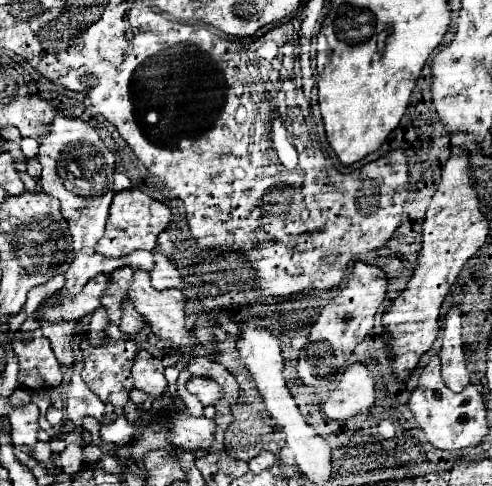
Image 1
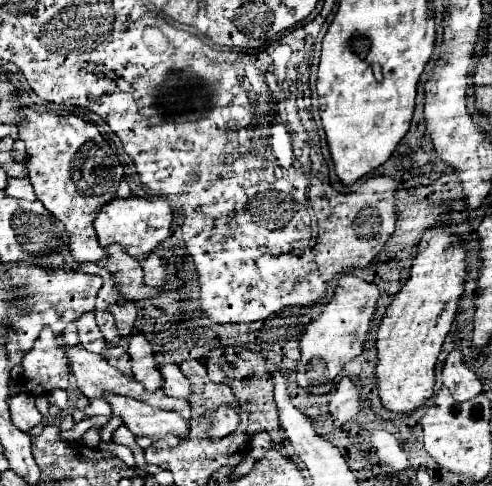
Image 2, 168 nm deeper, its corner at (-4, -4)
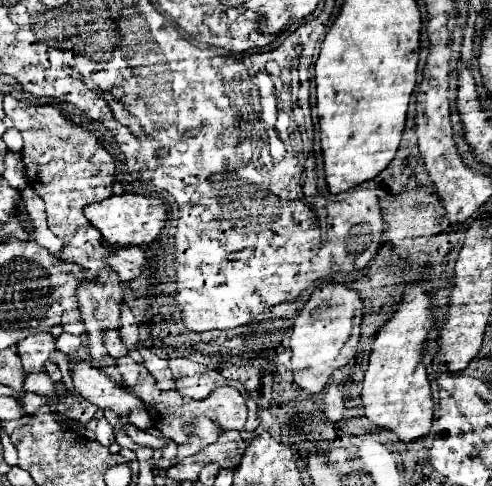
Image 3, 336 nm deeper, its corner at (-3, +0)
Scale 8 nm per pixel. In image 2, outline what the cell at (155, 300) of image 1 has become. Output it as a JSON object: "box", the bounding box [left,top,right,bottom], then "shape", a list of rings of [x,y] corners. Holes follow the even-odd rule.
{"box":[99,246,161,302],"shape":[[[109,246],[107,258],[99,262],[99,266],[115,276],[115,282],[121,286],[121,296],[129,302],[155,300],[161,294],[157,288],[149,288],[141,282],[141,264],[119,246]]]}

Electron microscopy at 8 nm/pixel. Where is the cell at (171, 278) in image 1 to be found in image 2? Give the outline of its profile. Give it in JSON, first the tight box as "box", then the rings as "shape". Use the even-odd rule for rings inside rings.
{"box":[141,254,167,288],"shape":[[[157,254],[143,258],[141,266],[143,266],[143,272],[145,272],[145,284],[147,286],[159,288],[167,282],[167,264]]]}

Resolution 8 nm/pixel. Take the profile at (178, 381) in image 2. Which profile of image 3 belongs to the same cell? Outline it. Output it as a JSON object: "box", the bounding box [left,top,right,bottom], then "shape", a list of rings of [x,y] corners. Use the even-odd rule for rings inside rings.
{"box":[139,346,175,390],"shape":[[[140,346],[139,352],[142,356],[145,368],[152,374],[161,390],[170,390],[175,386],[172,372],[167,366],[167,360],[159,358],[150,349]]]}

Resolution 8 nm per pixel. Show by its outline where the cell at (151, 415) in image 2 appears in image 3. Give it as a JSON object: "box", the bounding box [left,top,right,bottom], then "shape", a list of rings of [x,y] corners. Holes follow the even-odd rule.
{"box":[70,362,144,416],"shape":[[[90,362],[74,364],[70,368],[70,378],[76,392],[80,392],[84,400],[96,404],[102,410],[110,408],[118,416],[122,416],[130,414],[136,408],[144,408],[144,402],[140,402],[140,398],[116,386],[112,380],[106,378],[106,374],[100,368],[92,366]]]}

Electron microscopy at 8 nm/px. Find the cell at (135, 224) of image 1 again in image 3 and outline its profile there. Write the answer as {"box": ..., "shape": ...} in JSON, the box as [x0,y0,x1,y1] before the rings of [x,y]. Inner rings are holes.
{"box":[84,194,166,246],"shape":[[[120,194],[110,196],[106,200],[94,202],[84,208],[84,214],[92,226],[96,226],[102,234],[102,240],[110,246],[148,246],[156,240],[160,230],[166,224],[166,206],[158,198],[142,196],[142,194]]]}

